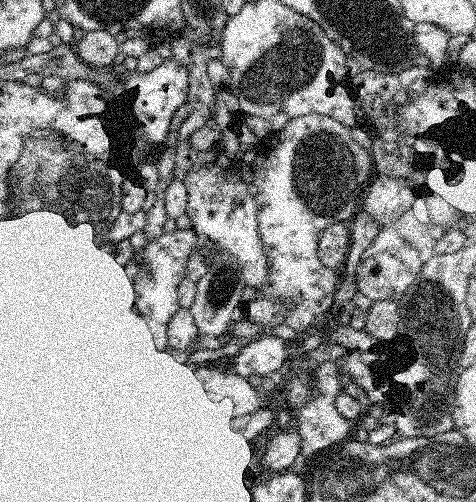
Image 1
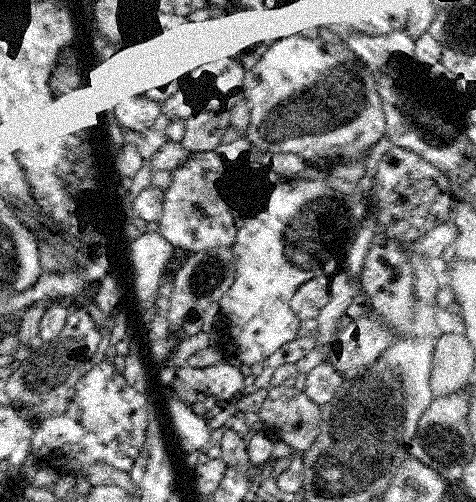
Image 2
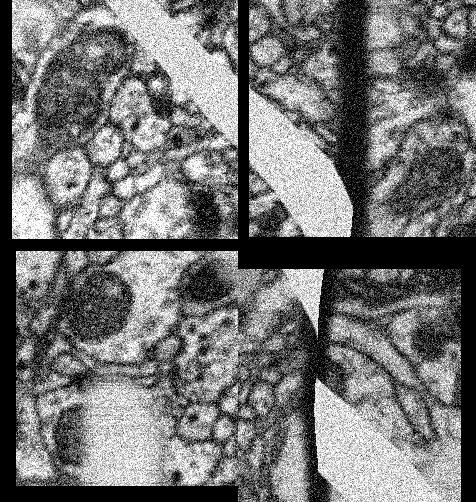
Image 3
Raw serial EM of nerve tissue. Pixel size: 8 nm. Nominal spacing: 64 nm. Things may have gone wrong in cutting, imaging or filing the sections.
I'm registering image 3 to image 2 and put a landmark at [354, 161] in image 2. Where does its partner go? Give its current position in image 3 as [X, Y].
[60, 374]

